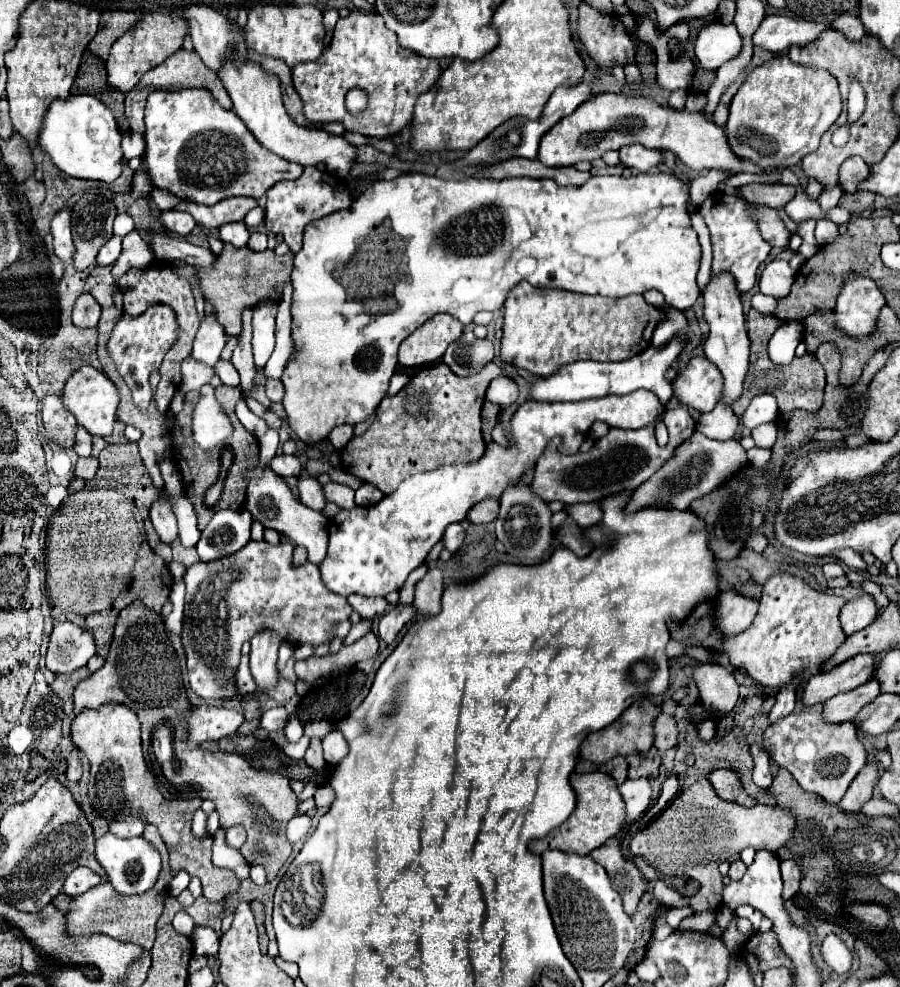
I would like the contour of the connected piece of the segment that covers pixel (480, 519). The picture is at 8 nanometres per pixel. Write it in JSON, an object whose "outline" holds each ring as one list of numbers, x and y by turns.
{"outline":[[494,498,482,500,476,506,472,506,472,510,468,512,466,520,470,524,488,524,488,522,492,522,498,516,498,508,500,508,498,500,494,500]]}

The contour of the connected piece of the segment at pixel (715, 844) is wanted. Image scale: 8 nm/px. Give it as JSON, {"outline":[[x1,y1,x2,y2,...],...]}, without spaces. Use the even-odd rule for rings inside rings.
{"outline":[[676,776,666,778,662,792,656,800,656,806,670,806,664,810,664,814,658,816,650,826,644,830,638,830,630,842,630,852,636,856,628,854,628,840,632,836,632,830,626,830,622,838,622,850,630,862,638,866,642,876,648,882,658,882,660,876,690,876,700,882,700,890,692,898,680,896,674,888,668,888,664,884,654,886,654,896,664,908,684,908,692,906,696,914,700,912,716,912,722,906,722,890,724,882,728,884,730,880,724,878,718,872,718,866,724,860,736,858,744,848,754,848,754,850,768,850,776,852,780,846,786,846,792,842,792,828,796,828,796,818,792,818,792,810,780,810,780,806,768,806,768,804,756,804,752,808,734,804,734,802,724,802,716,790,712,790,712,784,708,780,700,780,688,790,682,790,680,794,680,782]]}

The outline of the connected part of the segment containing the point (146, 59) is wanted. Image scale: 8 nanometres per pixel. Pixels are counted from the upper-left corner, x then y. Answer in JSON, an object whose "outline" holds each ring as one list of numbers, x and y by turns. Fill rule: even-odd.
{"outline":[[154,12,154,14,144,16,134,28,124,32,114,42,110,56,106,60,108,84,118,92,128,94,148,70,152,70,154,66,160,66,168,56,172,56,176,50,180,50,184,36,186,36,186,24,178,14]]}

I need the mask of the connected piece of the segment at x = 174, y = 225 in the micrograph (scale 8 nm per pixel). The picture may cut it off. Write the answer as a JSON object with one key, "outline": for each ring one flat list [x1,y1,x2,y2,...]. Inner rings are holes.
{"outline":[[178,210,162,212,160,222,166,228,166,232,176,234,176,236,188,236,194,230,194,226,196,226,194,218,188,212,178,212]]}

